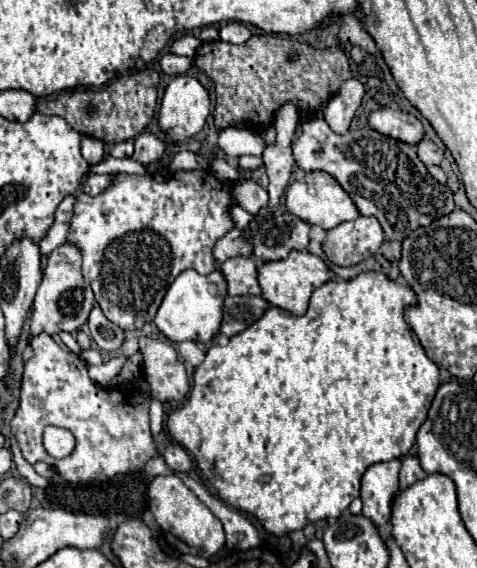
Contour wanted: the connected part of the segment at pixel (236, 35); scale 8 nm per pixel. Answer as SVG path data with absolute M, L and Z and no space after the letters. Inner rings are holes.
M229 22L229 24L221 26L219 34L221 34L221 40L231 42L231 44L245 44L251 38L249 28L245 24L239 24L239 22Z

